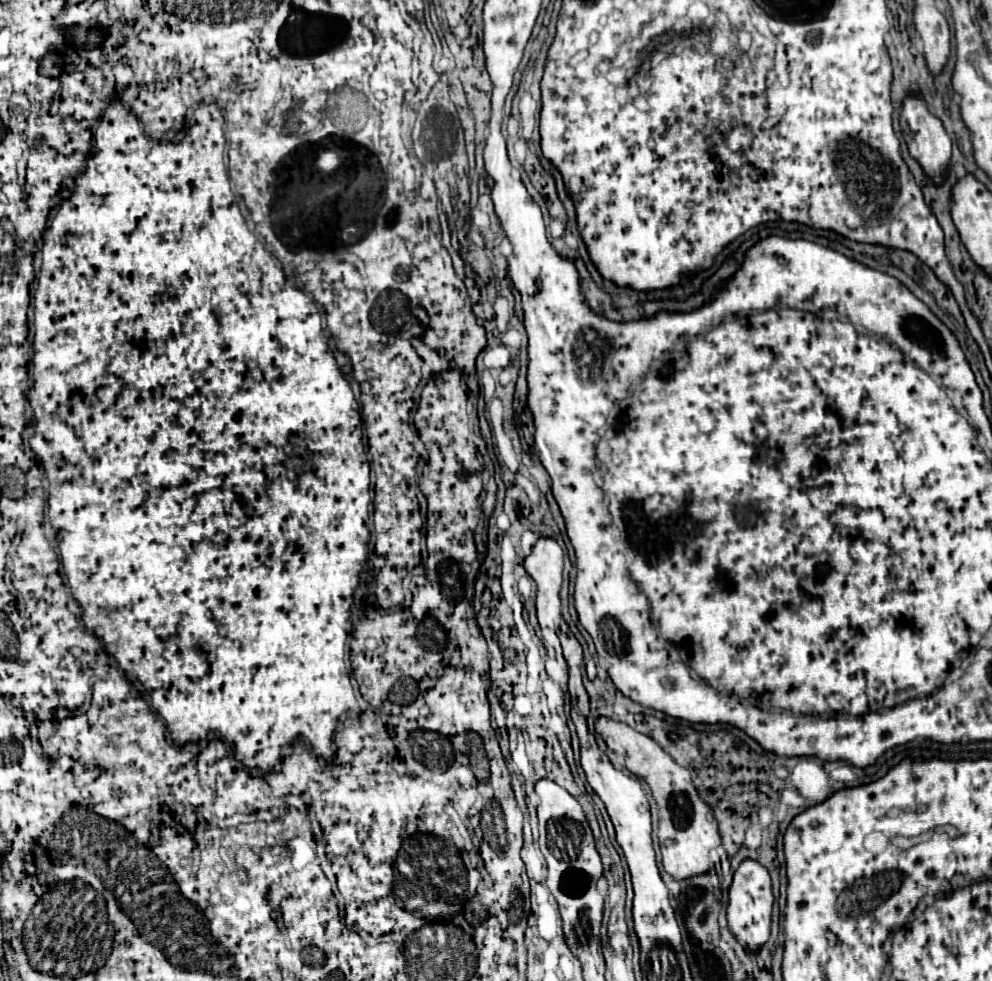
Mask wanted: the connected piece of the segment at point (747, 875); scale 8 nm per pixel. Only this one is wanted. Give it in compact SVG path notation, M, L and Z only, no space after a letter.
M744 860L740 864L740 868L734 872L734 880L732 880L732 886L730 886L728 928L746 946L746 950L758 952L760 946L768 940L772 904L774 904L774 894L772 894L772 884L770 884L768 870L754 860Z

